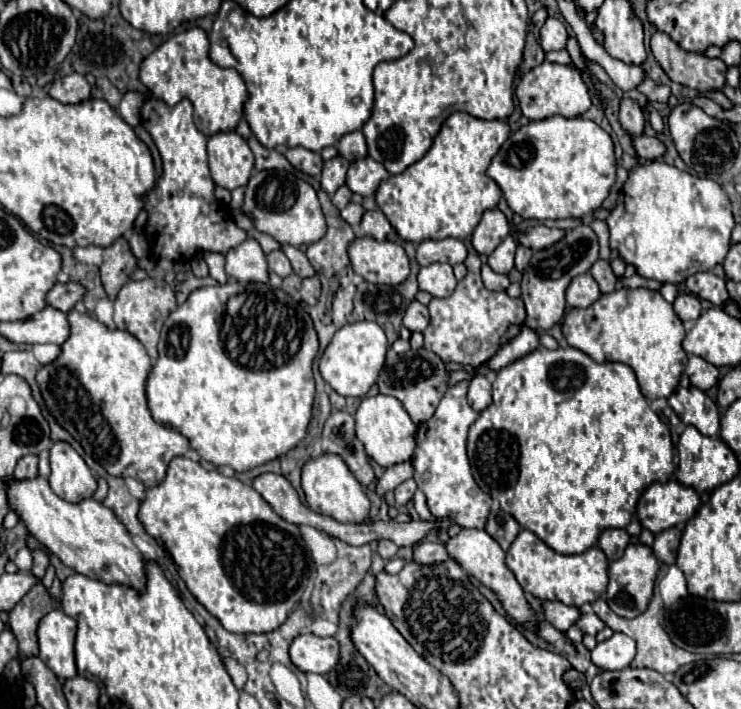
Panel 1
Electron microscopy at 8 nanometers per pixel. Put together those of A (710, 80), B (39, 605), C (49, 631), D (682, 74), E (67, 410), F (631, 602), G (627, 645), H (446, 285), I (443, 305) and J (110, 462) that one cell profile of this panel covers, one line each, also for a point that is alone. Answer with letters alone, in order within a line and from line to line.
A D
B
C
E J
F
G
H
I

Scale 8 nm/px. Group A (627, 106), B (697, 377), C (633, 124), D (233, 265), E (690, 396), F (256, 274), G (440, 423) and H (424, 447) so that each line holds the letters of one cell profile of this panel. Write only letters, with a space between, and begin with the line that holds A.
A C
B
D F
E
G H

